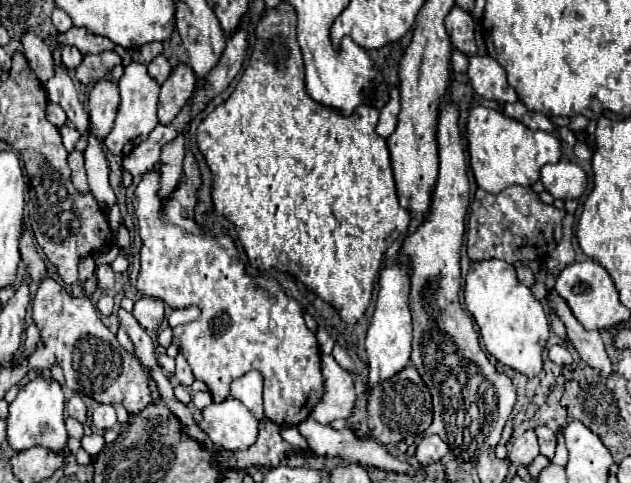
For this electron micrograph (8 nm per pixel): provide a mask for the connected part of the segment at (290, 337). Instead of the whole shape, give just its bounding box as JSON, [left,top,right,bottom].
[134,144,324,426]

